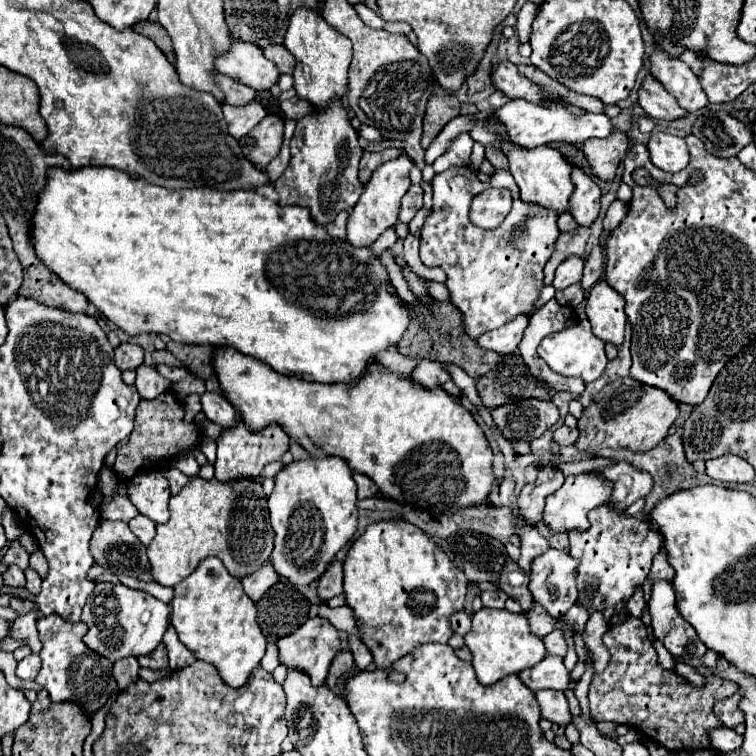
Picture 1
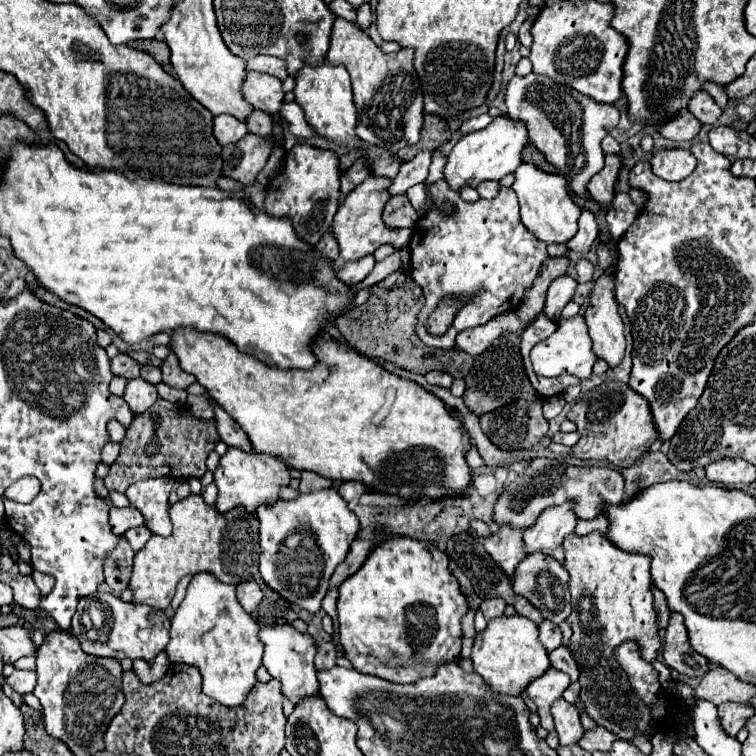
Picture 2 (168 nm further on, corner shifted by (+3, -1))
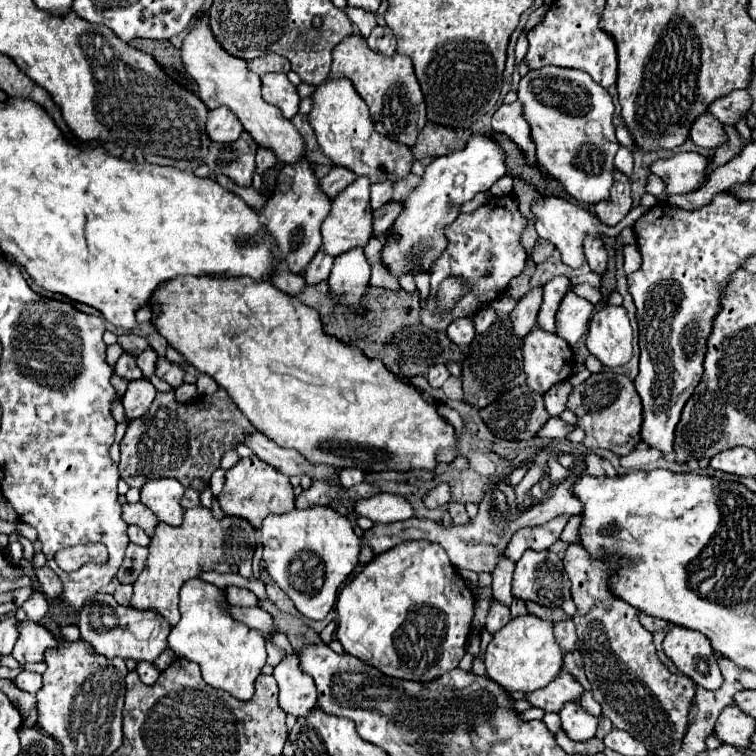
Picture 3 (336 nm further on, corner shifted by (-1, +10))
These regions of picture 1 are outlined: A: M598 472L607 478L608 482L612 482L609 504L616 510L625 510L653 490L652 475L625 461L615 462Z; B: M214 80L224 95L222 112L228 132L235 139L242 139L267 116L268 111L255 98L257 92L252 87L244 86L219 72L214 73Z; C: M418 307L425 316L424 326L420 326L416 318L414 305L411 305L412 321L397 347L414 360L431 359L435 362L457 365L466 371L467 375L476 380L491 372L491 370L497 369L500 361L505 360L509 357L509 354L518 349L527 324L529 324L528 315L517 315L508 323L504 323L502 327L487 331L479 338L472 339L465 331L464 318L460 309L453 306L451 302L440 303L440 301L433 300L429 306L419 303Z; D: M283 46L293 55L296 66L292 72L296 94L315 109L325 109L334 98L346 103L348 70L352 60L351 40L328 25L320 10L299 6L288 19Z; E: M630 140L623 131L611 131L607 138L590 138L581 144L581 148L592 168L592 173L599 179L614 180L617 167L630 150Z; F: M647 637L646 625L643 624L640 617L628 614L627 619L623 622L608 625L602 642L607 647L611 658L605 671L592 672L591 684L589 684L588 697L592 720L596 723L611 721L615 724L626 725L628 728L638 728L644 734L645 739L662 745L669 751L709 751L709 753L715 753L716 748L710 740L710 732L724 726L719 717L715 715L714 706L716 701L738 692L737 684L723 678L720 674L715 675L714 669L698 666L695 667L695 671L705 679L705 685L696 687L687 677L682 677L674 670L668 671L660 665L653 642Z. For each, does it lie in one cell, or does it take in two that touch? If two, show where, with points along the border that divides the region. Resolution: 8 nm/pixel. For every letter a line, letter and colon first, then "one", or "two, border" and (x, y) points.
A: one
B: two, border (255, 99), (253, 98), (245, 105), (232, 105), (224, 102)
C: two, border (476, 339), (481, 346), (502, 353), (506, 357)
D: one
E: one
F: one

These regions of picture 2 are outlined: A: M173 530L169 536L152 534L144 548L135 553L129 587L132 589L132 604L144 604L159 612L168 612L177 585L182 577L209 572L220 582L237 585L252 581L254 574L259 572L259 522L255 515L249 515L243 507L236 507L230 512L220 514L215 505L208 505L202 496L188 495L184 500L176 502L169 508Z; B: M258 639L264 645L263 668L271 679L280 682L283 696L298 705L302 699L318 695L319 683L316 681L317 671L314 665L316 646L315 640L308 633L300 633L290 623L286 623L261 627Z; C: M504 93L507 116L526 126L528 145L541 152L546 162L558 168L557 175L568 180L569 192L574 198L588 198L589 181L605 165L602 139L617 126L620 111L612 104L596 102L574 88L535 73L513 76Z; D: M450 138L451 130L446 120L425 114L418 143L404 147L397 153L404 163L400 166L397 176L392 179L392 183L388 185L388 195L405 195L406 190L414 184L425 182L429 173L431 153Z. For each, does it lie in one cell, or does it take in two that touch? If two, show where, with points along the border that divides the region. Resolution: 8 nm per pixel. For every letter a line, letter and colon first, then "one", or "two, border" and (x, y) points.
A: one
B: one
C: one
D: two, border (430, 153), (427, 150), (422, 150), (410, 159), (403, 161)

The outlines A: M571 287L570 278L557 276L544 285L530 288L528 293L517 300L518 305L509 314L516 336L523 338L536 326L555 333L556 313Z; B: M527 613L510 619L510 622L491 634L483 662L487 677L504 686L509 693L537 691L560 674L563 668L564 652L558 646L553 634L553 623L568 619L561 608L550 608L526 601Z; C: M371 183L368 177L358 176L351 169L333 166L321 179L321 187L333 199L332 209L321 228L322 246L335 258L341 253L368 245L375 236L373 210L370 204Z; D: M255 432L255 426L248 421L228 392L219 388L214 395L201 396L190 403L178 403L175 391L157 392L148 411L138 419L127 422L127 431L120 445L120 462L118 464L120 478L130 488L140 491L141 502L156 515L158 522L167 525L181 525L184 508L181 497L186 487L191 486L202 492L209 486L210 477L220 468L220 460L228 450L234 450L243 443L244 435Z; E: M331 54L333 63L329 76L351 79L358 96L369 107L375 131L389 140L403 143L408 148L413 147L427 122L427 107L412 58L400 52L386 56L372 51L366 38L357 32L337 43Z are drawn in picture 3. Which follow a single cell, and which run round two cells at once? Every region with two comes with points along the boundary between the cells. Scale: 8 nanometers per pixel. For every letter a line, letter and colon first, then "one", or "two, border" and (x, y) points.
A: two, border (543, 285), (541, 304), (536, 317), (537, 325)
B: two, border (527, 613), (535, 614), (552, 624)
C: two, border (359, 176), (345, 187), (333, 199)
D: two, border (185, 487), (175, 478), (160, 476), (149, 477), (139, 490)
E: one

